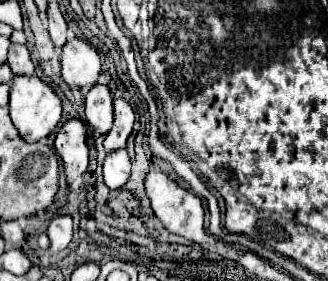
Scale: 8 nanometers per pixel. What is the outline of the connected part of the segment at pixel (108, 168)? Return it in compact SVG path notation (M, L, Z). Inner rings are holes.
M125 149L109 153L103 163L103 179L109 189L119 189L131 175L131 159Z

